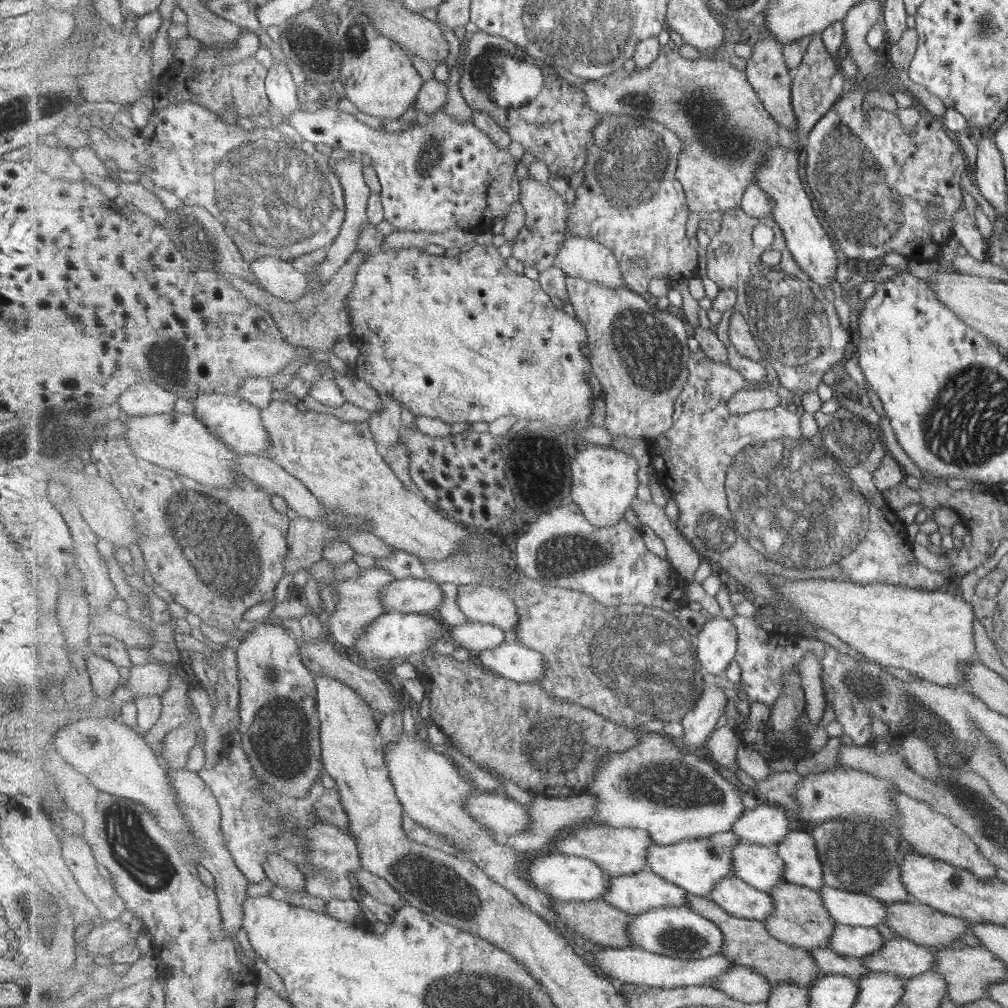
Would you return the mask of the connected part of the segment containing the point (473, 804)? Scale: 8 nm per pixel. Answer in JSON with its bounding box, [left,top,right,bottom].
[467,791,531,835]

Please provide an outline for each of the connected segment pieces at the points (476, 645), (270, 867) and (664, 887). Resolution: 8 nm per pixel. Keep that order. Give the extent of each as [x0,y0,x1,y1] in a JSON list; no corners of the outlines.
[[449,620,505,651],[264,853,307,891],[604,870,689,914]]

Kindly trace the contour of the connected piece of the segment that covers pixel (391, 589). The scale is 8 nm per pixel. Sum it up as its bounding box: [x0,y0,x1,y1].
[383,577,443,614]

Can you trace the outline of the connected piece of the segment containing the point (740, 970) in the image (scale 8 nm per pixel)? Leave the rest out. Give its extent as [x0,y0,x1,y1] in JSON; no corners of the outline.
[713,965,773,1003]

